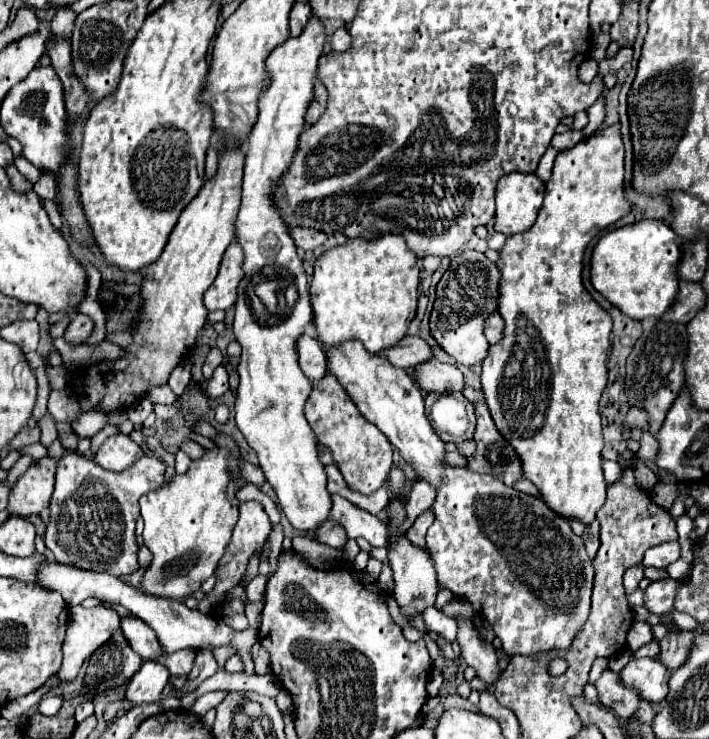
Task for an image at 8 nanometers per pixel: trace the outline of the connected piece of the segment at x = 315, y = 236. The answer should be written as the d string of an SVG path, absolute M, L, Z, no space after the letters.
M303 227L291 229L291 237L293 237L295 245L301 247L301 249L305 249L305 251L307 251L307 249L317 249L317 247L321 247L323 241L327 239L325 233L317 231L317 229L303 229Z

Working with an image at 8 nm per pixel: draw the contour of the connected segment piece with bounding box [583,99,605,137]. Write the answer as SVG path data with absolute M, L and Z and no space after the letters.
M599 99L599 101L595 101L595 103L589 107L589 125L583 129L583 133L585 133L587 137L593 135L593 133L599 129L599 125L603 123L603 119L605 119L605 101Z

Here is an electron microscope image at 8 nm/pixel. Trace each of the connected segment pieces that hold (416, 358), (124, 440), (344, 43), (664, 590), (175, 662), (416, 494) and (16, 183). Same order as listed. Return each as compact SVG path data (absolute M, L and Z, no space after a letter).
M407 333L407 337L403 337L403 341L399 341L399 345L393 345L391 349L385 349L383 355L391 365L395 365L399 369L415 367L415 365L433 357L427 343L421 337L409 335L409 333Z
M117 433L117 435L111 435L99 447L99 451L95 453L95 463L99 463L103 469L119 473L119 471L125 471L127 467L131 467L143 455L145 455L143 449L137 443L133 443L129 439L129 435Z
M341 27L331 35L331 49L333 51L345 51L351 45L351 37L347 35L347 31Z
M669 577L649 583L649 587L645 589L645 603L643 603L645 609L649 613L655 613L655 615L671 613L677 587L679 587L677 581L669 579Z
M185 649L185 651L177 651L173 655L163 655L163 657L157 657L155 663L161 663L163 667L169 669L171 675L189 675L191 667L193 667L193 661L195 661L195 655L197 651L195 649Z
M429 481L415 483L415 487L411 489L411 495L407 499L407 521L403 521L403 525L399 525L399 533L405 533L411 525L411 521L415 517L419 517L419 513L423 513L431 507L431 501L435 501L435 485L431 485Z
M9 165L9 167L7 167L7 175L9 175L9 179L11 179L11 185L13 185L17 191L31 191L31 189L33 189L33 183L27 181L27 179L17 171L15 165Z

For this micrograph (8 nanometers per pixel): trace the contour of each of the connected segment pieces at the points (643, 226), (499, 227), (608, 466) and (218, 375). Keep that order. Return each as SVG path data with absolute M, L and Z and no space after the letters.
M643 219L633 225L619 227L607 235L603 235L591 253L591 285L615 305L623 315L631 319L643 317L661 317L679 291L677 265L681 259L681 239L673 233L673 229L659 219Z
M511 173L497 183L495 231L515 235L535 223L543 205L545 183L533 173Z
M605 461L603 463L603 471L605 471L605 483L613 485L613 481L619 479L619 475L623 473L623 469L619 467L617 461Z
M217 367L205 387L205 395L207 397L221 397L225 391L229 391L229 377L227 377L225 367Z

